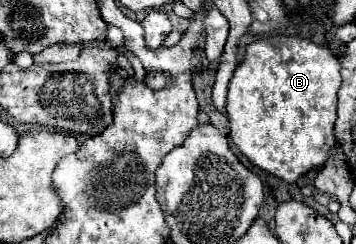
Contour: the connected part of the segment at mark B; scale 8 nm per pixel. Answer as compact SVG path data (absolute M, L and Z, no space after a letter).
M300 36L256 40L246 48L228 84L230 138L254 166L284 182L296 182L312 168L322 166L336 144L334 122L340 86L340 62L330 48Z

